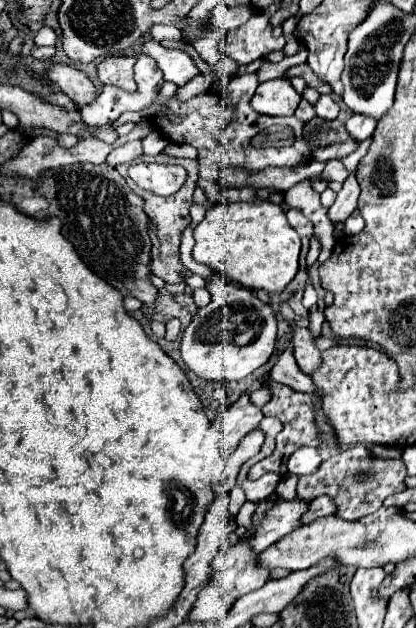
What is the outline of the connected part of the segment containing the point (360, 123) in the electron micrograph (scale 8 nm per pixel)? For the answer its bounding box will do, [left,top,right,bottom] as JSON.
[345,114,377,142]

